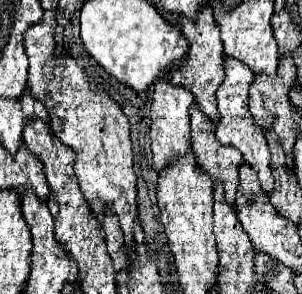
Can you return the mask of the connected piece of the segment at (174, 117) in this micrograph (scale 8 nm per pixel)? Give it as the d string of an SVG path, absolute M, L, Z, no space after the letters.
M158 79L154 83L152 91L152 127L150 127L150 141L152 141L152 153L154 153L154 169L162 171L170 159L178 157L180 153L186 153L190 147L190 115L188 109L194 103L194 97L190 89L184 89L180 85L172 85L168 79Z

